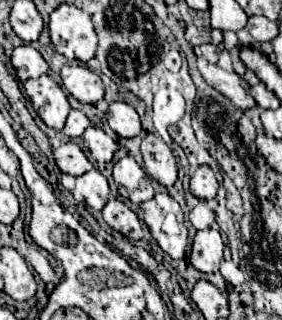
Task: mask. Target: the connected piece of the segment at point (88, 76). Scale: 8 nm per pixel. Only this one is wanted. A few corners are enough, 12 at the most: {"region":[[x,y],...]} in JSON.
{"region":[[66,64],[62,84],[80,102],[104,96],[100,76],[86,66]]}

